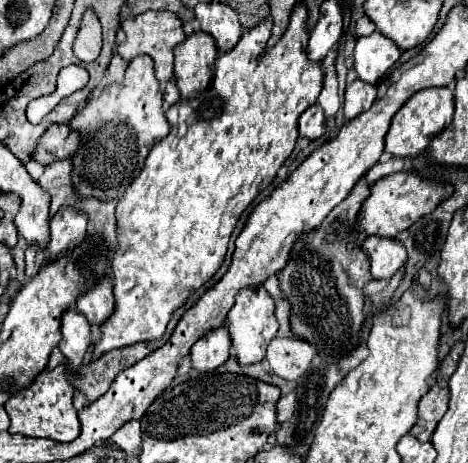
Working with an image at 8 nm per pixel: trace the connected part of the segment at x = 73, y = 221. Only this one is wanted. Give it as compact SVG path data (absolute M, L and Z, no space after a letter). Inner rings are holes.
M64 207L64 211L58 211L50 219L50 243L48 243L48 261L56 261L66 251L78 247L86 235L86 223L84 215L80 211L72 211L72 207Z

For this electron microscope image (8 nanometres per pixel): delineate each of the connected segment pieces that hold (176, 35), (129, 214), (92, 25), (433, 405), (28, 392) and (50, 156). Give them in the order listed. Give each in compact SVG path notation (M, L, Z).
M146 11L142 15L136 15L134 19L126 19L122 21L122 29L126 33L126 41L116 49L116 53L124 59L124 61L132 61L134 57L138 55L150 55L154 59L154 71L156 71L156 79L164 85L168 83L174 73L172 73L172 67L174 67L174 55L172 55L172 49L182 43L182 39L186 37L184 31L182 31L182 21L168 13L168 11Z
M298 3L292 11L292 17L290 17L290 23L288 23L288 29L284 31L284 35L280 37L280 41L270 49L266 51L266 41L270 37L270 29L272 29L272 23L270 21L262 21L260 25L252 27L252 31L246 31L242 35L242 39L236 43L236 47L228 53L222 53L216 63L214 63L214 79L212 79L212 85L196 99L190 101L190 105L194 107L194 113L188 117L186 121L186 131L180 133L178 131L178 105L172 105L168 111L166 111L166 119L168 123L172 125L172 131L168 137L164 137L160 143L156 143L156 147L152 147L152 151L148 153L146 157L146 163L138 175L138 179L126 189L126 193L122 195L120 203L116 205L116 225L118 225L118 243L114 247L114 255L112 255L112 277L114 277L114 299L116 299L116 305L114 305L114 313L100 325L100 331L102 331L102 337L94 343L94 357L92 359L98 359L100 355L104 355L106 351L112 351L112 349L120 349L120 347L128 347L128 345L134 345L134 343L140 343L140 341L152 341L152 339L160 339L166 331L166 325L172 317L172 313L186 305L186 301L192 297L192 293L196 289L200 289L206 281L212 279L212 275L218 271L218 267L222 265L224 261L224 255L226 255L226 249L228 249L228 239L240 219L240 215L244 213L244 209L258 197L260 191L264 191L276 177L278 169L284 165L284 161L290 157L292 149L294 149L294 143L298 139L298 117L302 115L302 111L306 111L312 103L316 103L320 91L322 91L322 71L320 71L320 63L308 63L306 55L304 55L304 49L308 45L308 29L306 29L306 7L302 3Z
M86 9L84 15L82 15L82 21L80 21L80 29L78 29L78 35L74 39L74 55L84 61L84 63L90 63L92 59L96 59L96 55L100 53L100 47L102 47L102 31L100 31L100 21L98 17L94 15L94 11Z
M436 381L430 391L420 399L418 403L418 419L414 423L414 427L410 429L412 435L416 435L416 439L420 441L428 441L438 425L438 421L444 417L446 409L448 409L448 399L450 399L450 391L448 391L448 381Z
M58 365L52 371L42 371L28 389L22 389L18 395L10 397L4 405L10 417L8 433L20 433L26 437L48 437L54 441L74 441L80 435L80 421L72 405L74 387L66 377L66 367Z
M50 125L46 133L40 137L38 147L34 151L34 161L48 165L56 159L70 159L76 153L80 139L64 125Z

